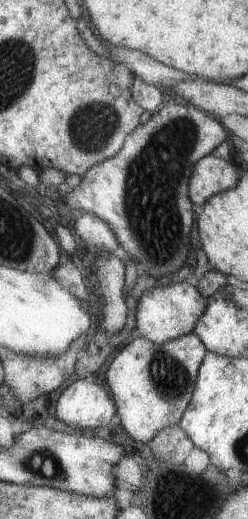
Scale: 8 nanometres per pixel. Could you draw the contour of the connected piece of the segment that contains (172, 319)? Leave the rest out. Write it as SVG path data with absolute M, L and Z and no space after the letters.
M184 280L166 282L163 287L145 290L138 299L135 320L136 330L140 337L150 342L162 344L176 337L192 333L202 313L205 312L207 302L199 290Z

